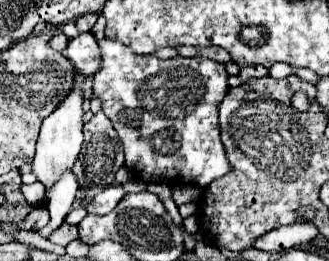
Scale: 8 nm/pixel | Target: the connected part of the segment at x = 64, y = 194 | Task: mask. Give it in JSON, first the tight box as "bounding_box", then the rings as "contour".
{"bounding_box":[40,173,78,237],"contour":[[[66,173],[56,187],[52,187],[52,191],[48,193],[48,211],[50,211],[50,225],[40,229],[40,235],[46,237],[50,235],[54,229],[58,229],[64,223],[64,217],[70,213],[72,203],[76,199],[78,193],[78,183],[76,183],[76,175],[74,173]]]}

